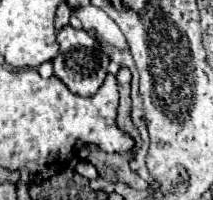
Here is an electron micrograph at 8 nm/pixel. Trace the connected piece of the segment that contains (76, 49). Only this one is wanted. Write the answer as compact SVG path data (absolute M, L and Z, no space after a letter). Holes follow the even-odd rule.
M68 24L58 32L58 44L60 44L60 54L52 60L54 76L58 76L78 96L94 96L108 74L106 66L110 62L110 58L98 50L98 40L94 36L90 36L86 30L76 30ZM94 44L96 44L96 52L98 52L96 64L94 64ZM100 58L102 58L102 62L98 62Z

